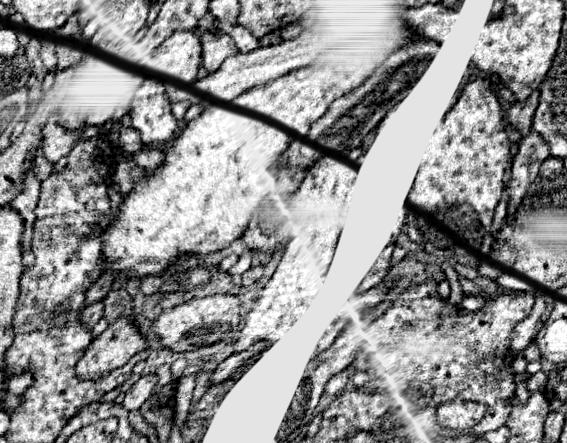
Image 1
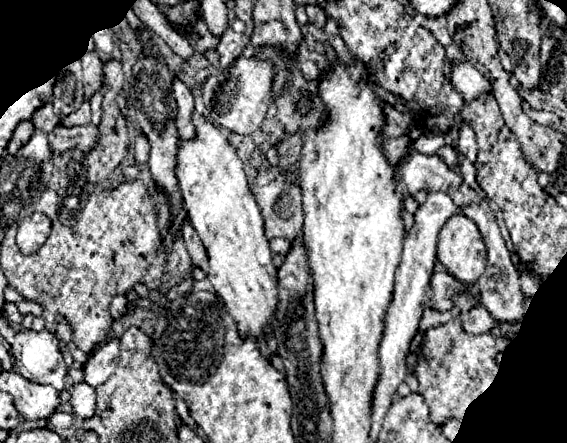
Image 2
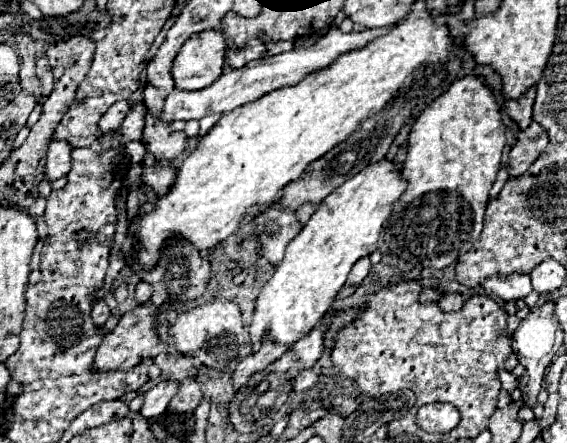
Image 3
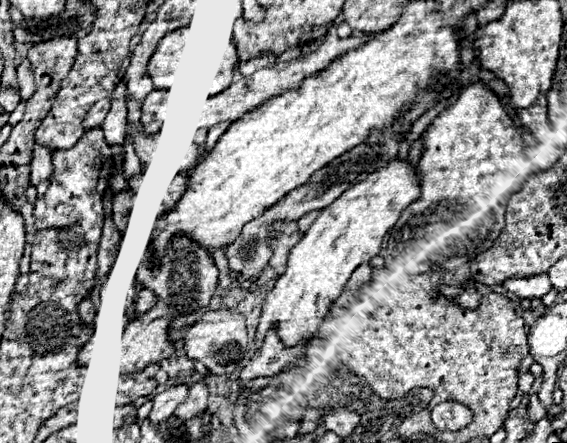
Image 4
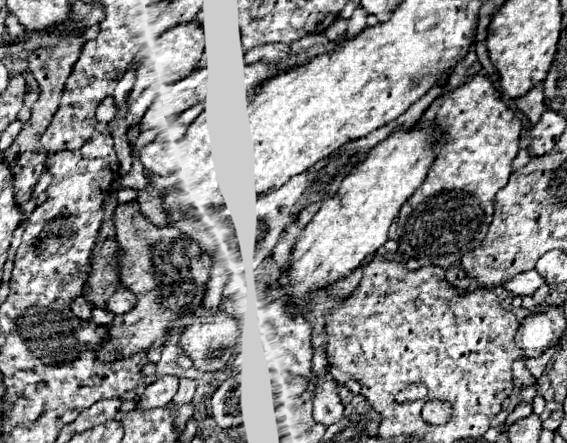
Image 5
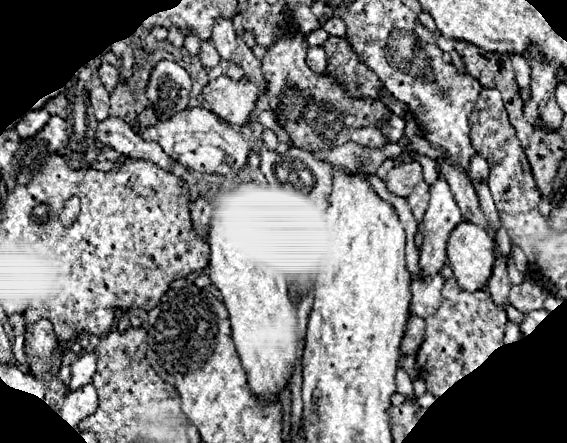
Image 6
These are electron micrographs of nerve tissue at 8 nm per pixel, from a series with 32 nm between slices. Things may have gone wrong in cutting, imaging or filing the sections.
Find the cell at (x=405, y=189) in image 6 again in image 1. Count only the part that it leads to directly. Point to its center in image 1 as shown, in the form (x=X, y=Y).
(x=152, y=115)

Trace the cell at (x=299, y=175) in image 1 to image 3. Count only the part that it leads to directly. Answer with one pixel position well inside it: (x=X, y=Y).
(x=303, y=213)

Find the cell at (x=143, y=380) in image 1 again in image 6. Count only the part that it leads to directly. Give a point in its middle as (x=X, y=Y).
(x=223, y=37)

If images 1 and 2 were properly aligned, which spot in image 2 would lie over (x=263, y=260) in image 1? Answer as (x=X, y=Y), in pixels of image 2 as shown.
(x=262, y=175)

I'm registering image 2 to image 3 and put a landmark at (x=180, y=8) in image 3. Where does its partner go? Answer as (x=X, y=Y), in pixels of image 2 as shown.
(x=517, y=264)

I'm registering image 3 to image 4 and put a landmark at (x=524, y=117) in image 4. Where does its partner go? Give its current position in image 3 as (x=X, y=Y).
(x=511, y=108)

